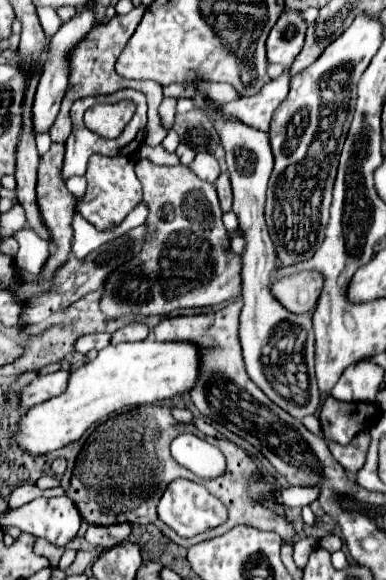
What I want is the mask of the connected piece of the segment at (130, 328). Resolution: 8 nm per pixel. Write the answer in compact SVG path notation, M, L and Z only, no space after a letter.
M129 323L113 333L111 343L123 343L123 341L143 341L149 337L149 327L143 323Z

